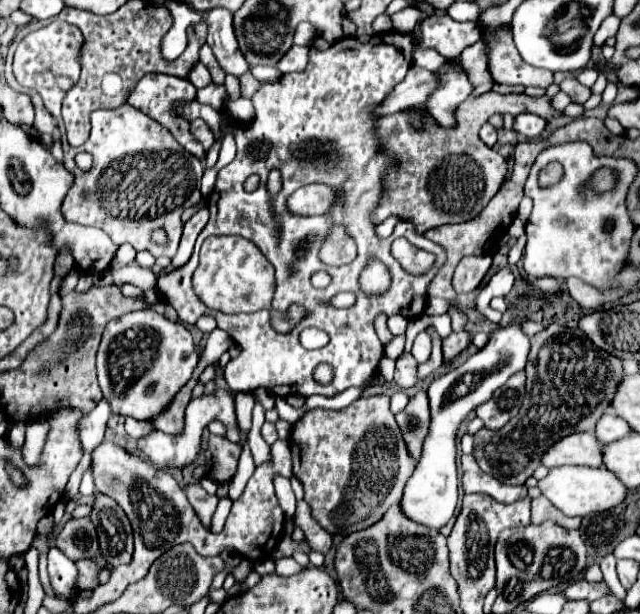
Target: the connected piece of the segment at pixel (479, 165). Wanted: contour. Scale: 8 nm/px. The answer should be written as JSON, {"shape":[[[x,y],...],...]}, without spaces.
{"shape":[[[488,91],[482,95],[470,95],[458,109],[454,111],[456,125],[442,127],[438,121],[422,109],[422,127],[412,125],[410,109],[398,111],[376,122],[376,135],[382,149],[394,157],[396,169],[390,167],[382,177],[384,195],[376,205],[374,213],[370,213],[372,223],[382,223],[390,215],[396,215],[414,225],[416,233],[424,233],[428,229],[446,225],[446,223],[466,223],[480,215],[480,211],[490,203],[490,199],[498,193],[502,183],[506,181],[508,163],[506,159],[488,145],[478,145],[480,127],[488,121],[490,115],[518,115],[518,113],[534,113],[544,119],[552,115],[562,115],[562,111],[552,109],[550,97],[528,97],[528,95],[502,95],[496,91]]]}

